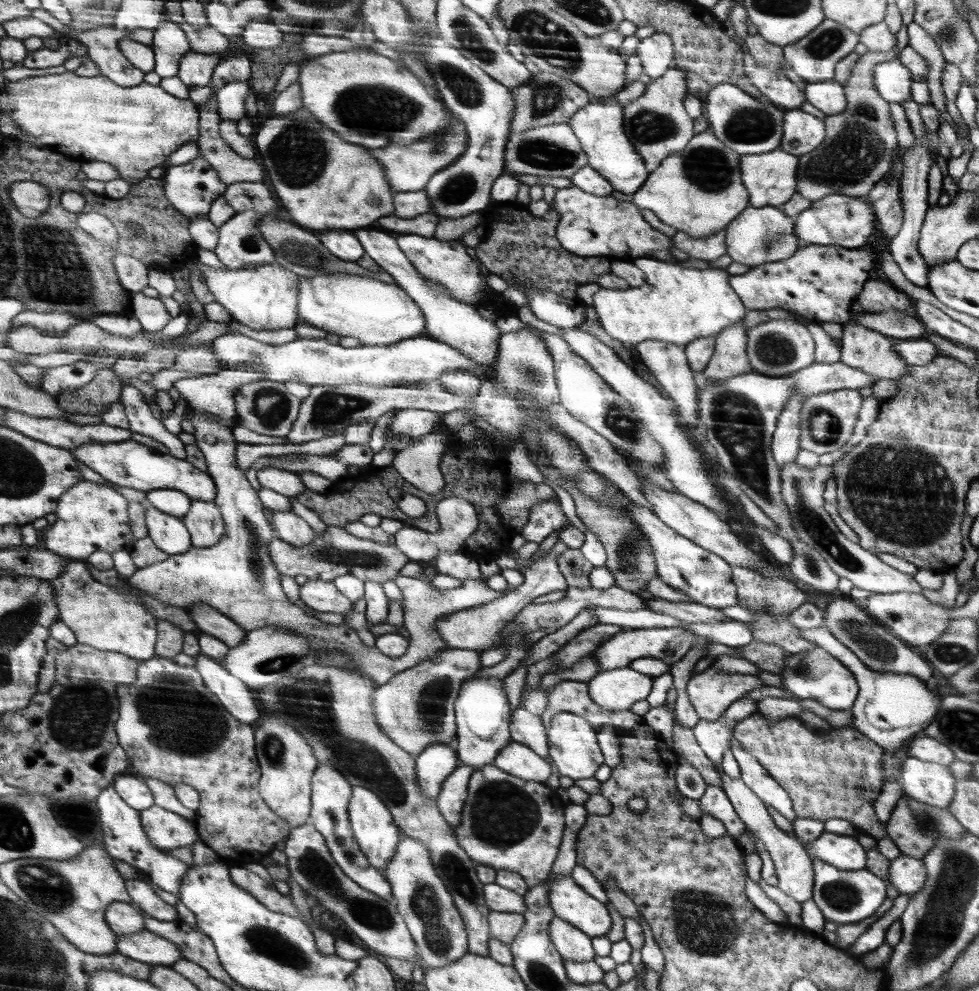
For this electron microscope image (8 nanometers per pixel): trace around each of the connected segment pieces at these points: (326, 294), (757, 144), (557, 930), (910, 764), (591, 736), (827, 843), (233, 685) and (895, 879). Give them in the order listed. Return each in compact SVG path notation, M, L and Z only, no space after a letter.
M328 274L316 278L301 277L298 296L298 320L341 336L354 336L362 345L391 345L418 337L426 330L427 319L421 307L392 284L352 274Z
M730 83L711 88L704 103L704 114L709 120L710 132L722 140L724 146L741 155L762 154L779 149L786 110L764 94L753 97Z
M555 916L551 922L550 933L556 950L566 960L588 962L595 958L592 946L592 936L584 934L583 930L572 923Z
M909 757L903 762L899 782L903 794L946 809L954 800L954 778L946 766Z
M559 712L553 716L547 731L548 753L562 776L570 778L590 778L594 772L606 763L599 740L596 740L596 730L591 723L580 715Z
M822 833L813 842L804 845L810 858L832 863L842 870L865 868L866 851L851 835Z
M201 653L197 658L200 663L197 669L203 675L205 683L226 705L226 708L240 722L249 725L257 724L262 716L262 710L256 707L255 691L246 687L240 678L234 676L214 657Z
M901 854L891 861L888 878L900 895L914 895L926 884L927 867L923 860Z

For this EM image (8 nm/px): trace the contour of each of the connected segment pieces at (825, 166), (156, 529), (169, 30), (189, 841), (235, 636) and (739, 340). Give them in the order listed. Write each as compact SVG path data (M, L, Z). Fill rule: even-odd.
M896 46L886 52L868 51L860 55L845 84L848 86L848 110L827 116L827 139L819 149L799 158L797 192L800 196L811 201L830 194L865 198L886 177L896 153L898 135L891 119L891 105L876 90L874 72L876 65L896 58Z
M149 499L144 503L148 507L149 536L162 550L171 555L179 555L194 547L193 534L184 518L165 513Z
M166 21L162 28L156 31L155 41L152 44L157 54L155 72L162 79L179 76L182 61L192 51L188 34L172 21Z
M154 805L142 812L143 823L148 836L162 849L192 847L201 840L195 821L187 819L176 811Z
M195 604L188 606L188 614L192 615L192 620L198 624L202 632L213 634L216 638L223 639L224 642L234 649L240 646L246 637L246 631L240 628L232 618L218 611L213 604Z
M743 320L727 326L715 339L715 352L702 371L707 383L718 384L753 370L747 357L748 335Z

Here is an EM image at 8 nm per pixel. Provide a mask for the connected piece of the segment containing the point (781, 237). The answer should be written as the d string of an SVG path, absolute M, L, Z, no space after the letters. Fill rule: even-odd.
M774 206L751 207L743 211L725 229L727 234L727 255L734 262L753 268L764 263L784 260L792 256L804 244L795 234L795 219Z

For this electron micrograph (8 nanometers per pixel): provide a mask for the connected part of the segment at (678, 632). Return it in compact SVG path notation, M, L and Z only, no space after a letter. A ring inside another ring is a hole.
M674 626L674 628L626 629L626 632L618 632L606 644L602 644L598 650L590 655L590 658L598 661L598 669L601 672L629 667L632 660L646 657L656 658L662 660L665 664L672 665L680 662L690 652L695 640L694 633L686 630L686 628L680 628L680 626Z

